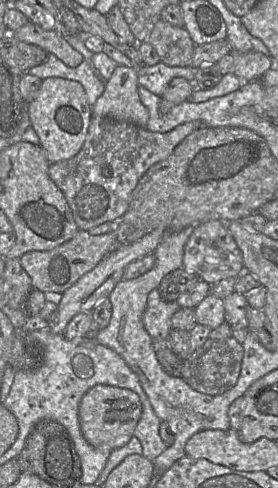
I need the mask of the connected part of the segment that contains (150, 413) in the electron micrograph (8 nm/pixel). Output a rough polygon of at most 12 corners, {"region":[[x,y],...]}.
{"region":[[146,393],[134,430],[142,455],[153,461],[168,446],[160,437],[161,420]]}

